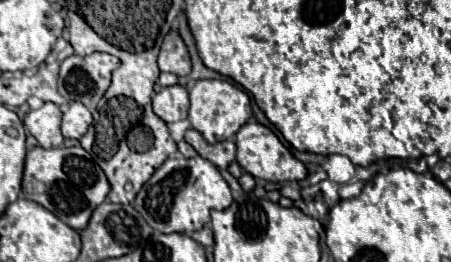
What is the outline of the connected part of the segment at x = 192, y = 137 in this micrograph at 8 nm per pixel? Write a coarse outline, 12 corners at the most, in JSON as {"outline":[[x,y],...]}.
{"outline":[[194,129],[184,137],[200,157],[226,169],[236,159],[234,141],[208,145]]}

